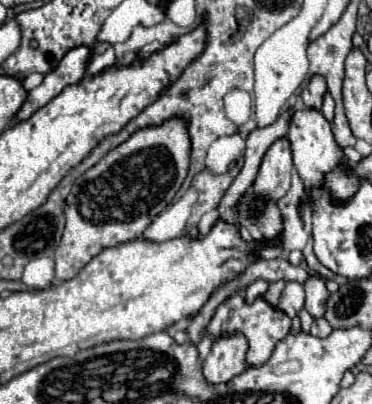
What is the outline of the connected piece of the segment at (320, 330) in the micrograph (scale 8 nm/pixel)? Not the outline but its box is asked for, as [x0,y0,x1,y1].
[310,317,332,337]

